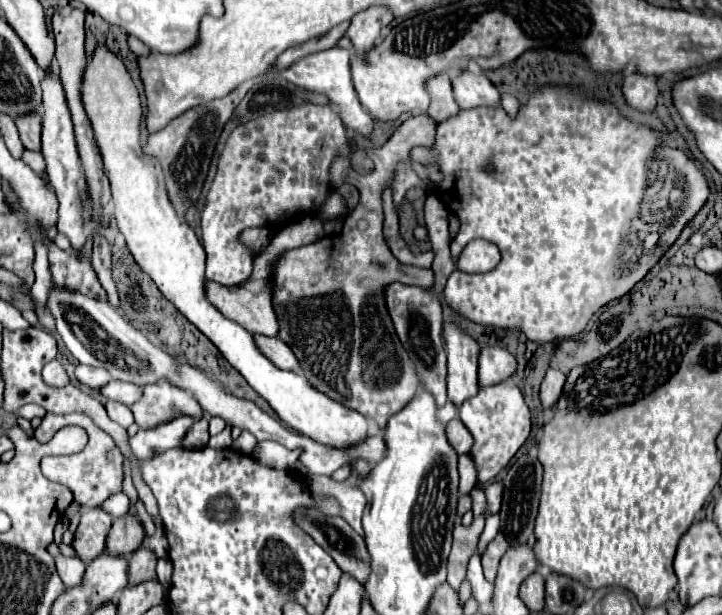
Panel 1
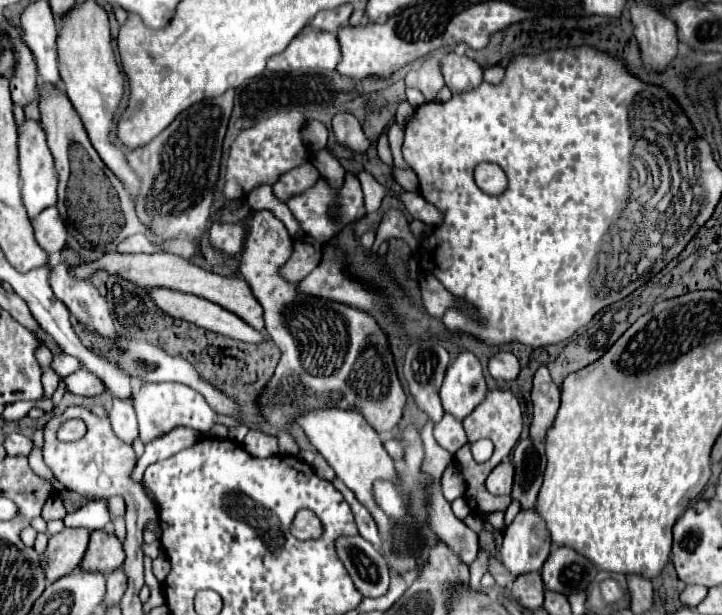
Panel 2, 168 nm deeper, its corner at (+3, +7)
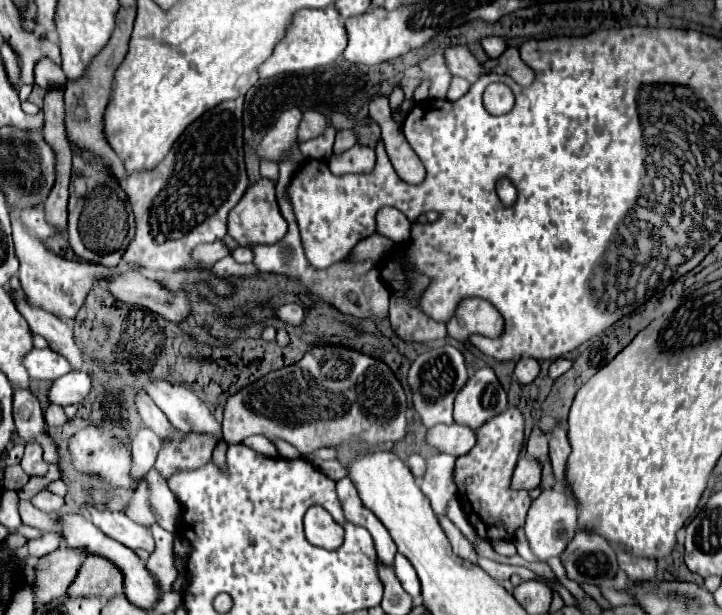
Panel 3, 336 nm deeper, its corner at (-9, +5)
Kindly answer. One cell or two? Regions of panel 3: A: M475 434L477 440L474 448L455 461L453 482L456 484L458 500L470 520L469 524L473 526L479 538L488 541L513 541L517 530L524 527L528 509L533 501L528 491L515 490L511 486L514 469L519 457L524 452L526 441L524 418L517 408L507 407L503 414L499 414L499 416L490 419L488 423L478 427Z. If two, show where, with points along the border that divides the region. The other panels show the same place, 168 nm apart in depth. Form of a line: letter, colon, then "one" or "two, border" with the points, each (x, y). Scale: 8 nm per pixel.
A: one

